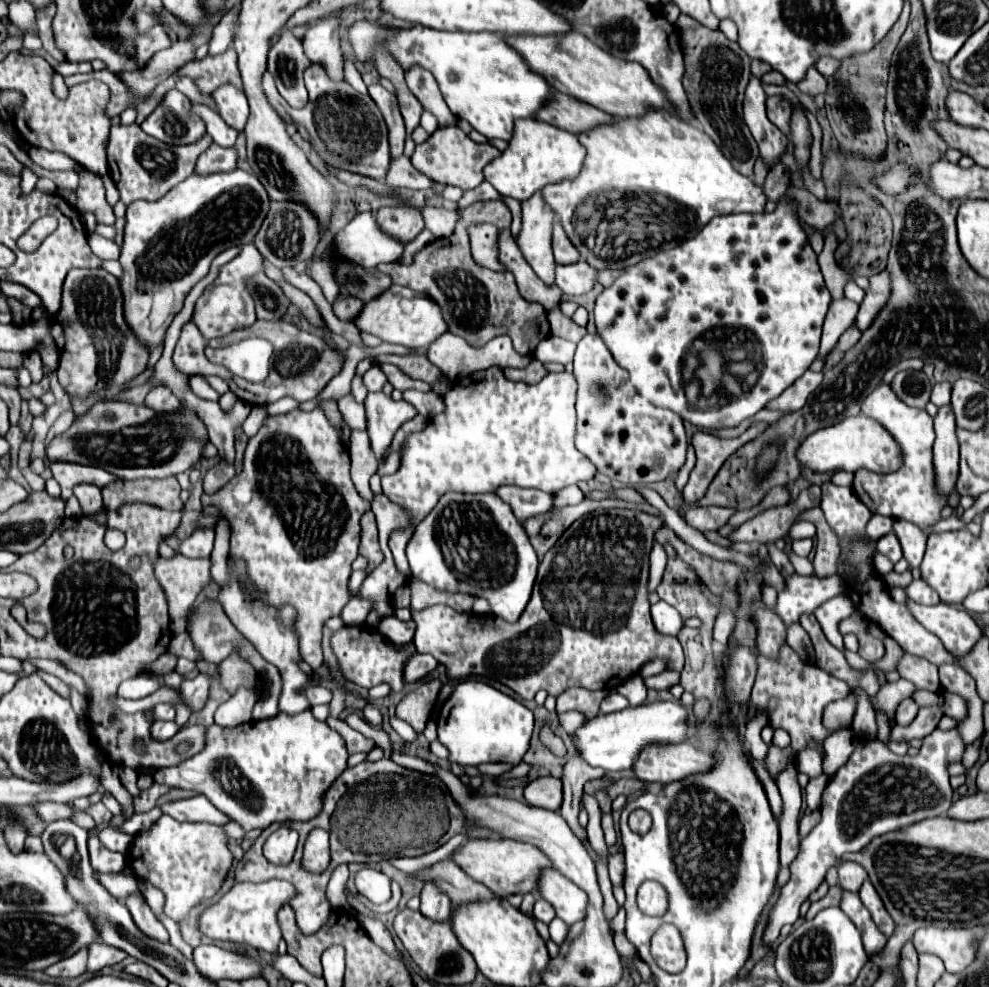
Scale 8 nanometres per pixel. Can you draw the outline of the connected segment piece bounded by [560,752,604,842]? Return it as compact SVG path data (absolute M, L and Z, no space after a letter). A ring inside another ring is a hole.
M574 752L574 758L564 766L564 776L562 776L562 782L564 782L564 802L562 802L560 814L570 824L572 832L582 842L586 842L586 828L582 828L580 822L578 822L578 812L580 812L580 802L582 802L582 786L590 778L602 778L602 776L604 776L604 772L596 770L596 768L590 768L578 756L578 752Z

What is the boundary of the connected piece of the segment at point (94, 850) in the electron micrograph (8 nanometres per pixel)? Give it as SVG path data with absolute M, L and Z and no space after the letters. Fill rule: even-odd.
M98 836L88 838L88 850L90 850L90 862L96 872L120 872L126 866L126 858L120 852L110 852L102 846Z

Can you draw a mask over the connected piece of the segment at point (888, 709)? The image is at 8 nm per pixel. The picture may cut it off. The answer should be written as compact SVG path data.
M898 680L898 682L892 682L892 684L884 684L876 696L870 698L870 704L874 708L874 712L884 712L888 716L890 726L896 716L896 708L898 704L904 700L904 698L910 698L912 692L914 692L914 684L910 684L908 680Z

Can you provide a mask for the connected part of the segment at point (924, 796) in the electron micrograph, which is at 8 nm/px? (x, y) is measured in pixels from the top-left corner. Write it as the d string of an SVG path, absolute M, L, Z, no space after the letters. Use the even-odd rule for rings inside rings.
M876 726L866 730L854 730L856 748L850 760L840 766L822 794L822 820L820 824L800 840L800 852L790 864L792 878L782 888L780 898L768 912L762 942L772 946L784 924L794 924L800 916L800 904L818 888L828 868L840 864L842 854L862 850L874 836L910 826L924 818L946 816L952 804L952 786L948 782L948 762L960 762L964 754L962 738L958 730L934 730L924 738L916 756L896 756L876 736Z

